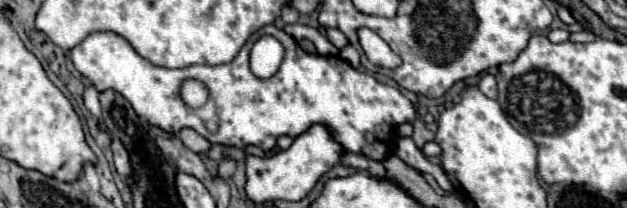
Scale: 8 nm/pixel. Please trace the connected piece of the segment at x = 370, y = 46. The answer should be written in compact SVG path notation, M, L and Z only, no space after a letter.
M361 27L357 31L359 35L359 43L367 55L367 59L377 65L377 67L385 67L385 69L395 69L401 65L401 57L397 53L393 53L393 49L371 29Z

